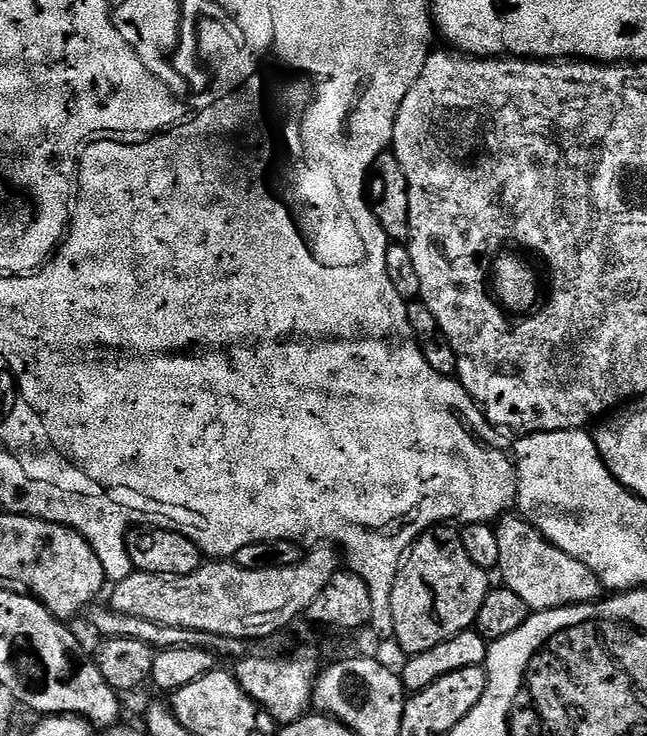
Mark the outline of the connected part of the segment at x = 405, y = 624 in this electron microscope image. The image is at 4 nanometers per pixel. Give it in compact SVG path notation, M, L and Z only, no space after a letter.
M437 526L426 529L401 559L400 569L394 578L394 590L390 594L390 614L394 622L392 636L397 646L404 651L403 655L410 657L422 654L422 650L430 650L438 646L438 642L454 638L454 634L469 631L476 623L478 610L482 610L482 602L486 602L490 587L488 576L485 569L470 562L466 549L462 547L460 533L455 527Z

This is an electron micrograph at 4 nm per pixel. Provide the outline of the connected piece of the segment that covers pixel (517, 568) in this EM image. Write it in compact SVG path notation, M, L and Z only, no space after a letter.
M505 514L500 517L495 525L498 534L498 575L501 576L503 587L514 590L522 602L532 612L545 612L555 608L565 608L568 604L589 604L591 600L601 599L602 585L600 579L578 558L570 558L558 546L554 546L549 540L538 531L534 525L529 524L523 516L519 514Z

